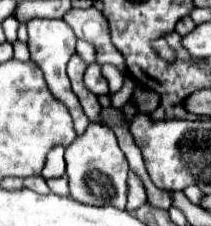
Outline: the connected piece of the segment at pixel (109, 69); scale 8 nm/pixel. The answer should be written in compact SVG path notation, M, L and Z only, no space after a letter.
M103 64L101 68L103 68L101 72L105 74L105 80L109 82L109 92L115 93L120 90L121 86L123 86L123 78L125 76L115 66L111 66L111 64Z

